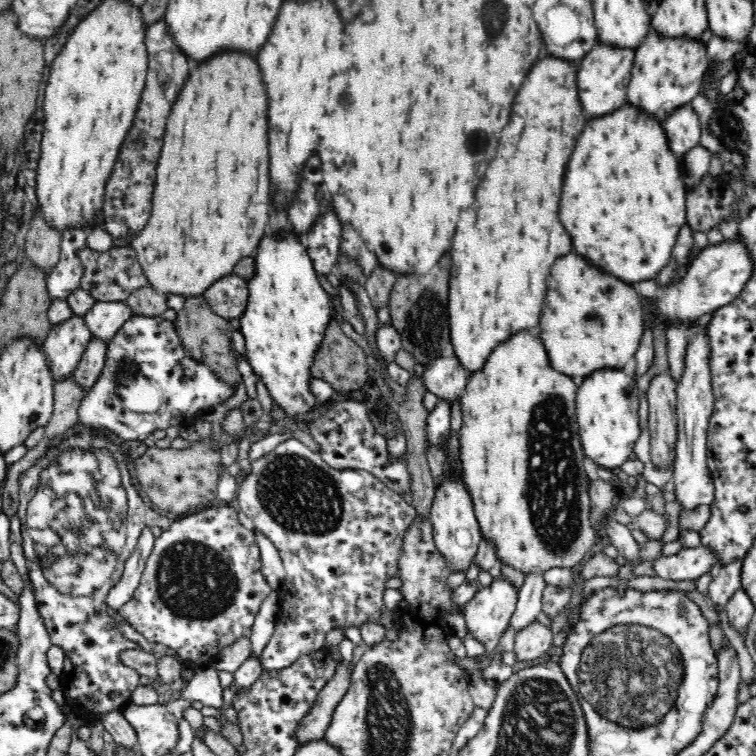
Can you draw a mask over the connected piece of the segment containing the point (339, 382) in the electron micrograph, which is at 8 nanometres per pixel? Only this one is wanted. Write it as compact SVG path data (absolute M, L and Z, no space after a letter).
M332 319L321 346L318 347L316 359L313 360L312 374L314 378L320 378L324 382L331 384L334 392L348 394L350 391L362 388L368 378L368 362L366 361L366 353L360 348L356 342L348 339L345 332L336 320Z

